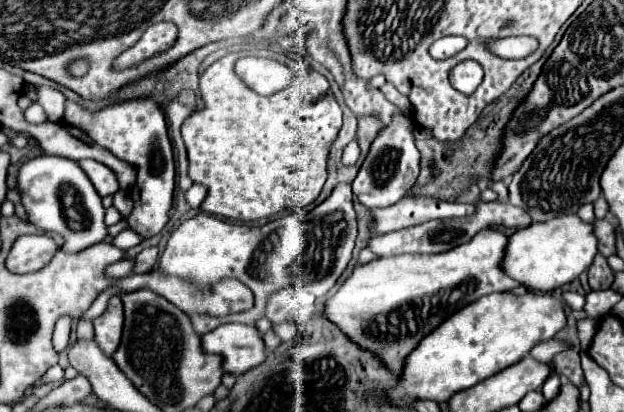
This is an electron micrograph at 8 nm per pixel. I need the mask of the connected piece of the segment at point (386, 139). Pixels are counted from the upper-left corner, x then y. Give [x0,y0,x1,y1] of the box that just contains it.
[353,125,421,209]

